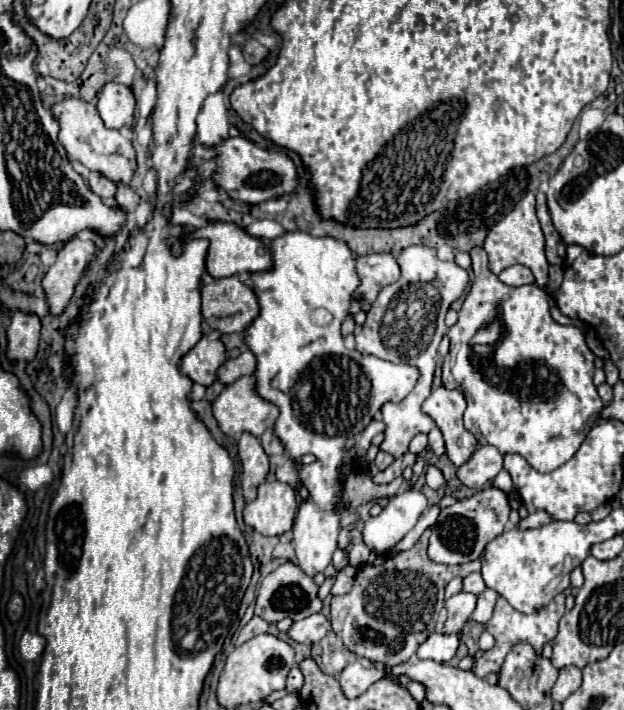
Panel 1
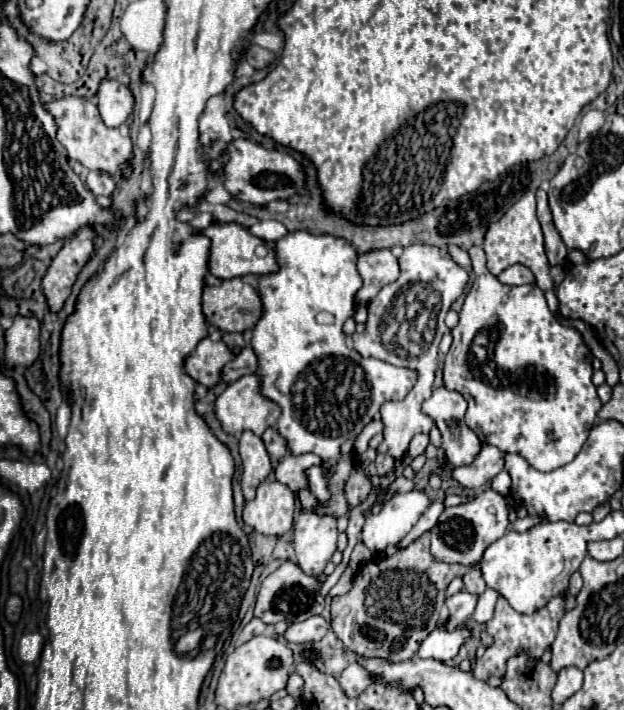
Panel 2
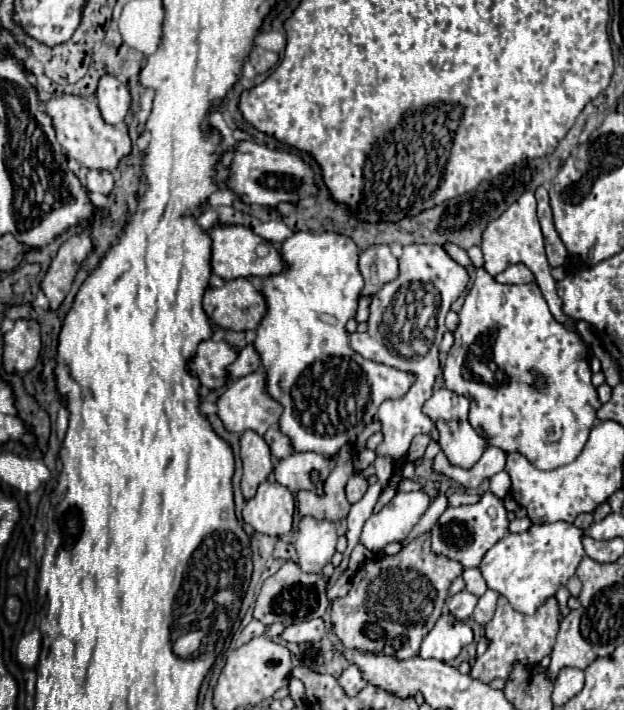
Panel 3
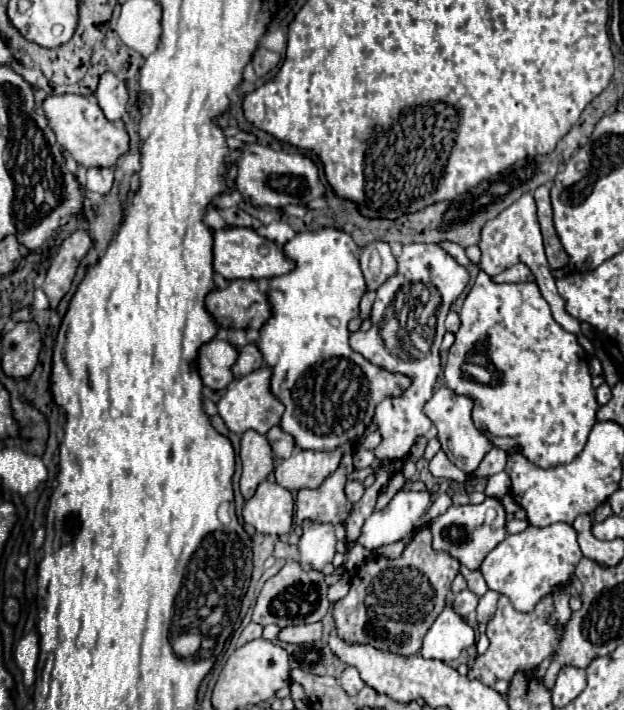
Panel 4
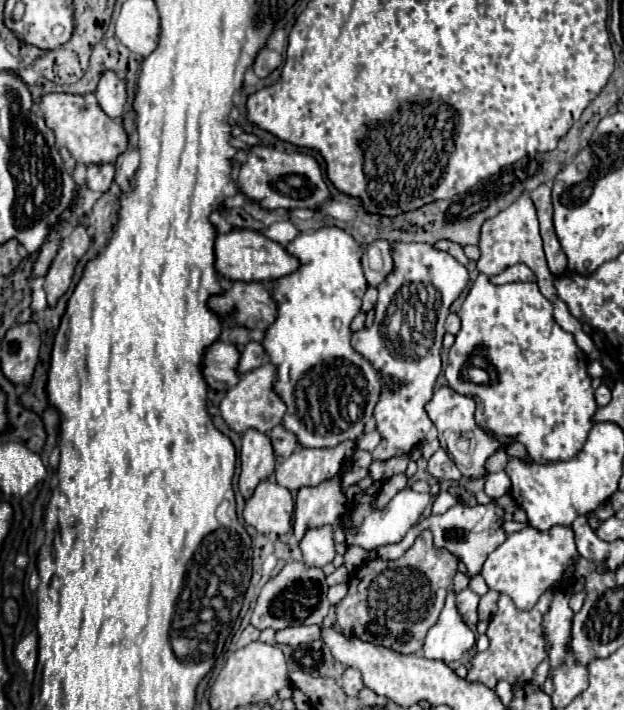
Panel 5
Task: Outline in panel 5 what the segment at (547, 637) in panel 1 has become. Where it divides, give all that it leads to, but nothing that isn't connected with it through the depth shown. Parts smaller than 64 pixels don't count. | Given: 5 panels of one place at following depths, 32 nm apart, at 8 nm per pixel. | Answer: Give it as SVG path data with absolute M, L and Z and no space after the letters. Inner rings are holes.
M556 586L546 590L540 600L536 602L536 606L532 610L520 610L512 604L510 596L500 594L498 600L498 612L494 614L494 618L488 624L486 636L490 640L490 646L486 652L478 652L472 658L472 666L466 674L468 682L478 682L484 684L486 688L496 688L496 684L500 680L510 682L510 686L524 686L530 682L532 672L536 670L536 666L546 658L546 642L542 638L542 616L548 610L552 598L554 598Z

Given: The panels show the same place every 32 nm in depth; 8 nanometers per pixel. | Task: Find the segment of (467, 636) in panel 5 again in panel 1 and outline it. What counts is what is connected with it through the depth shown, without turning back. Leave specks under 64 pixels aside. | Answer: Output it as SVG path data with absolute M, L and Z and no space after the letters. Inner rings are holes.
M432 632L428 640L418 648L418 658L436 660L436 662L448 662L454 658L458 646L462 642L460 634L444 634L444 632Z

